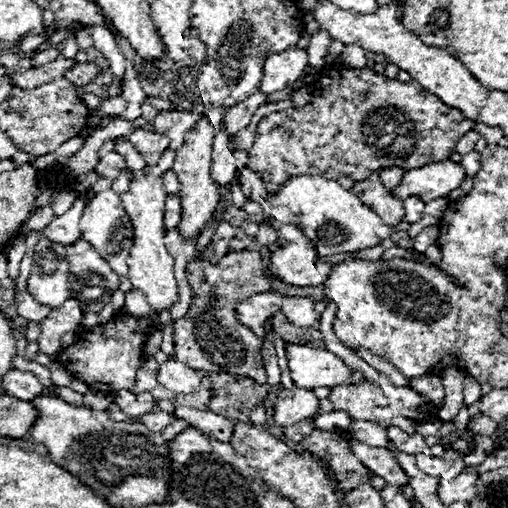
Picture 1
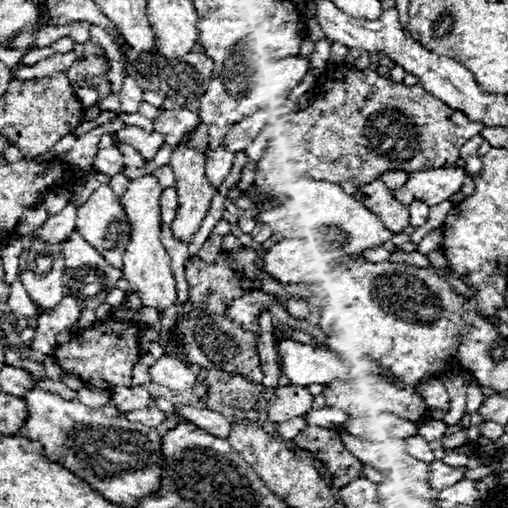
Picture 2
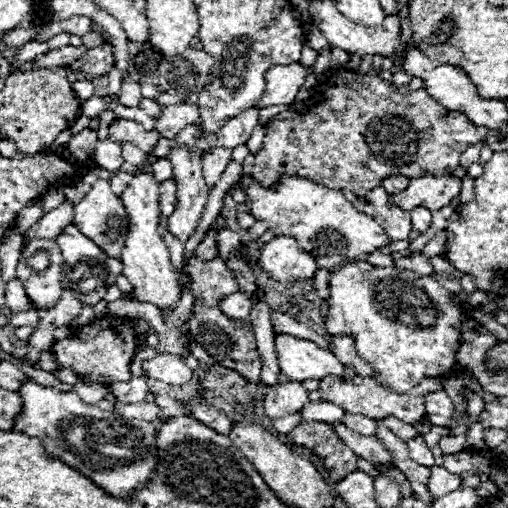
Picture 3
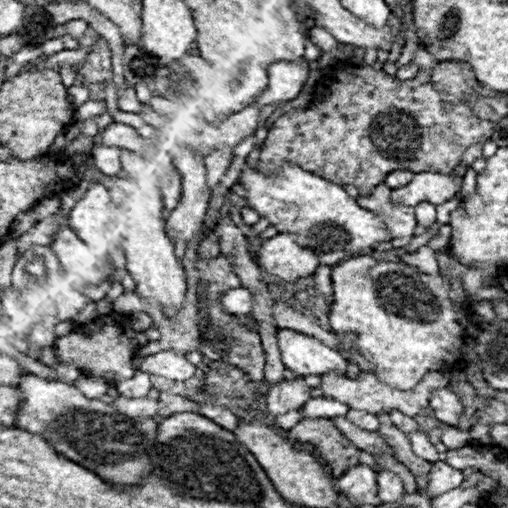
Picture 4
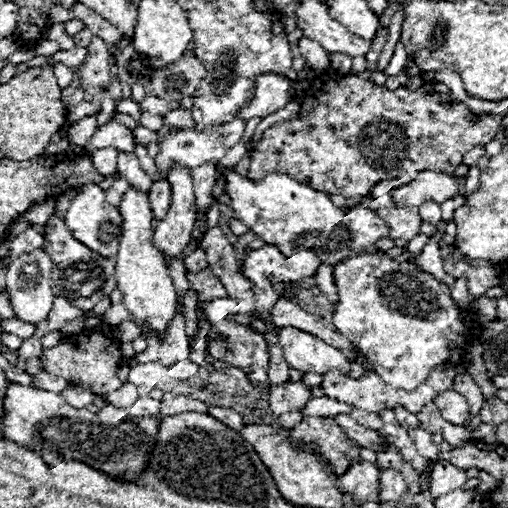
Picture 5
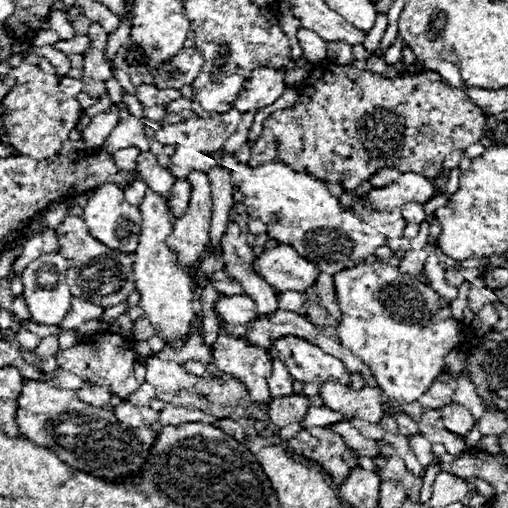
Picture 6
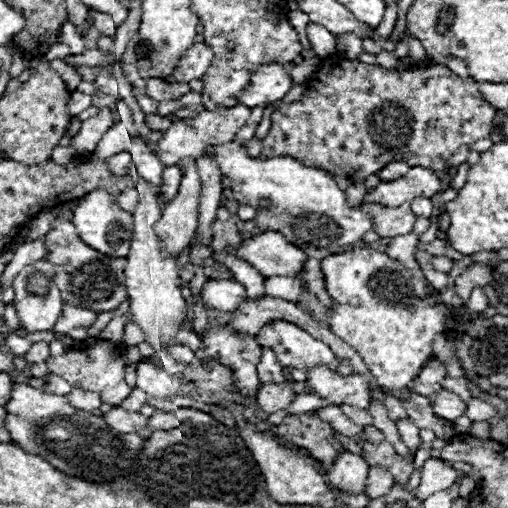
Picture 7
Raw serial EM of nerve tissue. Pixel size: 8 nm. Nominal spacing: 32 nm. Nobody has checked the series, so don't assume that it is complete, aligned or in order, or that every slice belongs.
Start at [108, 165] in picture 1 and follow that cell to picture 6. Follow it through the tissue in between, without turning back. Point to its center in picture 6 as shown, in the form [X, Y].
[126, 159]

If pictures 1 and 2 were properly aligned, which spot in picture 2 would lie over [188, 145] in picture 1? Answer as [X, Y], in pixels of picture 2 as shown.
[185, 142]

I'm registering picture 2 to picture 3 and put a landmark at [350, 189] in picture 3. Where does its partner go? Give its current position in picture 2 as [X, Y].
[348, 184]

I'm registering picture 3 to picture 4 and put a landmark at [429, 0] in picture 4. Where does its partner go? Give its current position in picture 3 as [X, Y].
[425, 5]

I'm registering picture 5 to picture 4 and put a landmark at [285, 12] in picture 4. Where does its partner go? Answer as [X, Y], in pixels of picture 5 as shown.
[276, 25]

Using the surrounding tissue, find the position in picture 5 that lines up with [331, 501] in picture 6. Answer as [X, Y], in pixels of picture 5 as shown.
[329, 491]

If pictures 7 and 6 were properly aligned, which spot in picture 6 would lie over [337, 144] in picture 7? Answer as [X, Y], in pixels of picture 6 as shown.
[328, 150]

